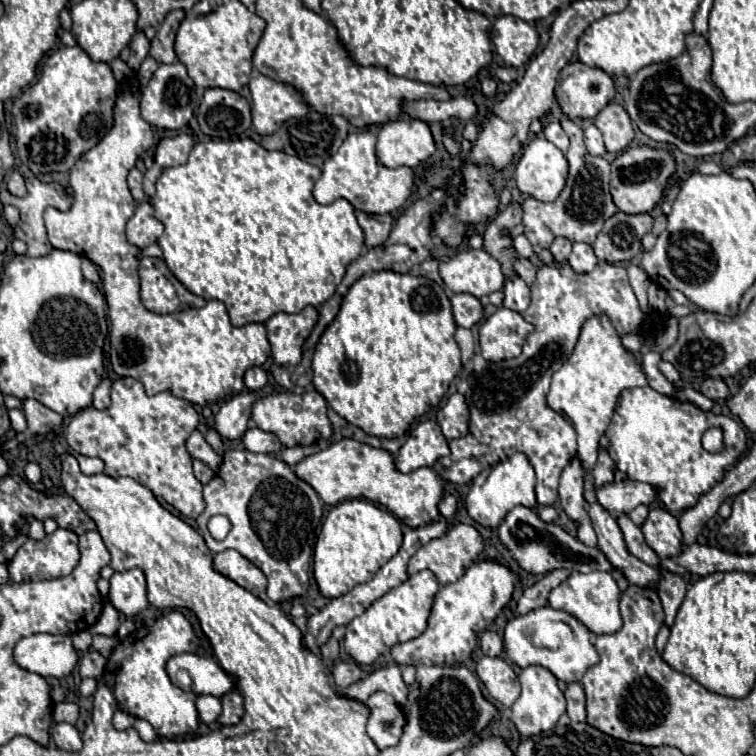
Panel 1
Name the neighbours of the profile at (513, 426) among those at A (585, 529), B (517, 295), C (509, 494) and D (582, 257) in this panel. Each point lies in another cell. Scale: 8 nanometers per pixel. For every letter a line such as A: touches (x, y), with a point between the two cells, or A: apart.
A: touches (559, 478)
B: touches (530, 299)
C: touches (508, 457)
D: touches (579, 272)

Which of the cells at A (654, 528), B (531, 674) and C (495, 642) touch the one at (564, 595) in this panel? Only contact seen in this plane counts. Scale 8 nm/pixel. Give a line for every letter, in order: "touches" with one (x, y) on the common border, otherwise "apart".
A: apart
B: apart
C: apart

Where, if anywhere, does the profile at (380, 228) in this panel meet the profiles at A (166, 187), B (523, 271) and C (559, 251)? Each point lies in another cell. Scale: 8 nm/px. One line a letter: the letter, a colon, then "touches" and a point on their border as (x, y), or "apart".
A: touches (360, 228)
B: apart
C: apart

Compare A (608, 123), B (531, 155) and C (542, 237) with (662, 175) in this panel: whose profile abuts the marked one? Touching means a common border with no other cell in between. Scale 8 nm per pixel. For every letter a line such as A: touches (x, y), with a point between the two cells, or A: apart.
A: touches (623, 150)
B: apart
C: touches (609, 186)

